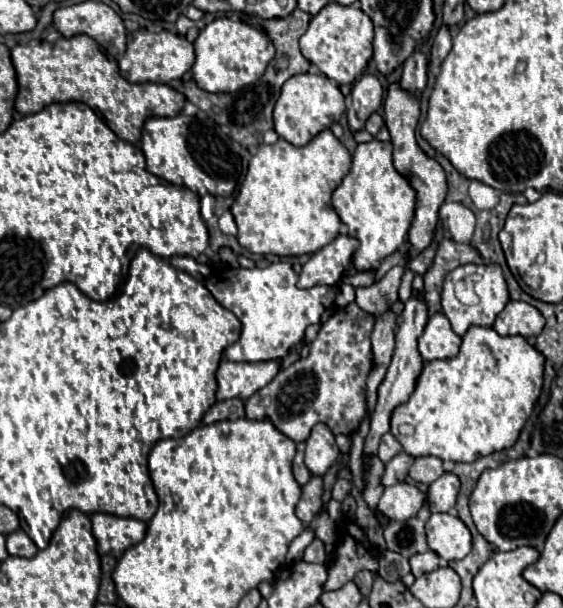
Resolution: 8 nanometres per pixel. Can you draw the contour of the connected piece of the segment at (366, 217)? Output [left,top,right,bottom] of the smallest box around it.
[332,139,416,271]

